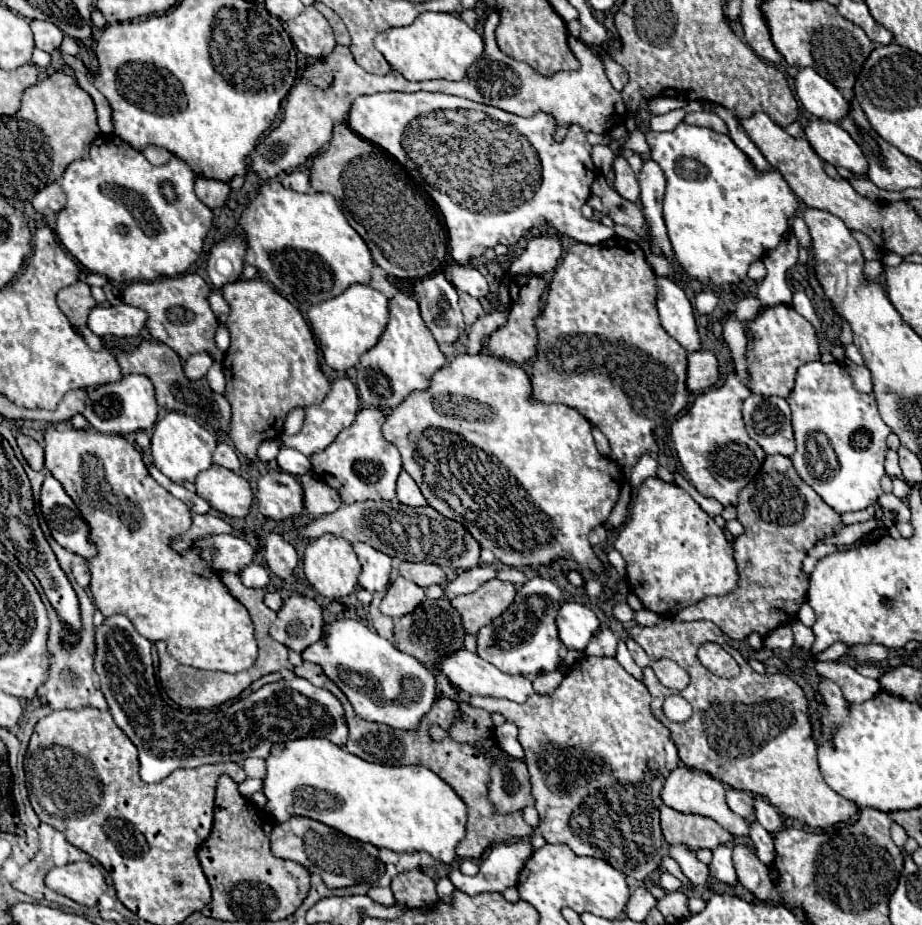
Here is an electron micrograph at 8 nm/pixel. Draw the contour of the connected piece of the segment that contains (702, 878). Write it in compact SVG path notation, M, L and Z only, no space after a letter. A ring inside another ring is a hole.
M675 845L675 847L669 847L669 853L681 865L683 873L689 877L689 881L693 885L705 885L705 883L709 883L709 867L703 865L695 857L695 853L691 849L681 847L681 845Z

